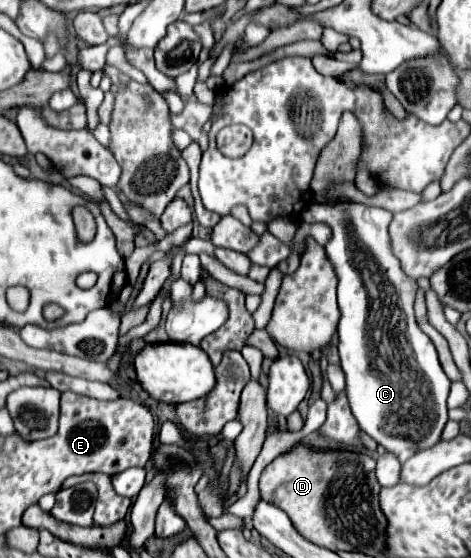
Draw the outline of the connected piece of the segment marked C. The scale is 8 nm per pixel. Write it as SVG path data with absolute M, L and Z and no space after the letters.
M342 199L340 203L330 205L312 203L302 211L300 219L304 223L324 223L332 229L332 237L326 241L324 249L338 275L338 307L342 313L338 321L338 349L340 365L346 375L346 395L352 415L366 435L406 463L414 453L440 443L442 429L448 421L446 397L450 391L450 379L442 371L434 343L416 323L414 295L418 285L414 279L406 277L400 261L392 253L388 235L392 213L380 207L368 207Z

